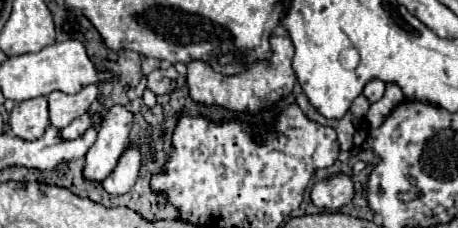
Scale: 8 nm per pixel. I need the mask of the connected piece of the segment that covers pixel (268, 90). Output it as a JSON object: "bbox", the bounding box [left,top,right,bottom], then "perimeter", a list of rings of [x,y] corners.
{"bbox":[187,37,295,113],"perimeter":[[[271,37],[271,49],[273,55],[267,61],[259,61],[253,63],[251,67],[247,67],[243,73],[235,75],[235,77],[227,77],[221,73],[215,73],[207,63],[203,61],[191,61],[187,65],[187,87],[189,87],[189,97],[195,103],[201,105],[219,105],[225,107],[229,111],[235,113],[259,113],[259,111],[269,111],[273,109],[283,97],[287,97],[289,93],[293,93],[295,89],[295,73],[291,67],[291,59],[293,59],[293,43],[289,37]]]}

